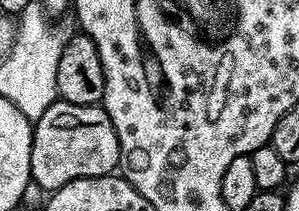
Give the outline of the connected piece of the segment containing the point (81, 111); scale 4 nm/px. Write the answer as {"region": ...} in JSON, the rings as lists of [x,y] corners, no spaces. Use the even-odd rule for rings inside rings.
{"region":[[[57,98],[40,118],[34,121],[32,129],[32,149],[30,150],[30,170],[32,179],[45,190],[55,190],[82,178],[110,176],[121,163],[120,143],[114,130],[114,122],[104,113],[103,107],[95,104],[71,104]]]}

